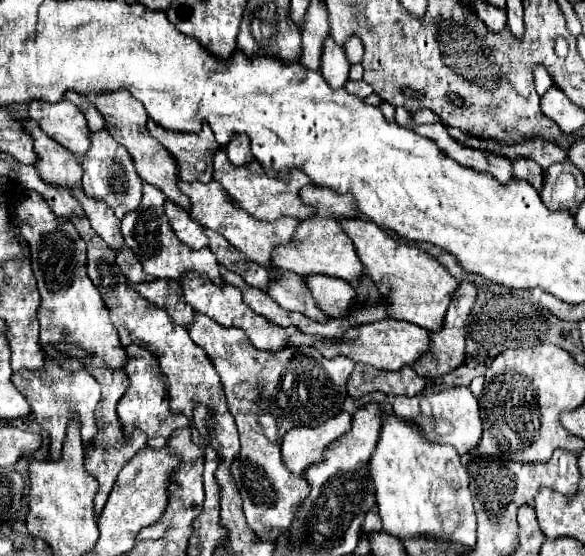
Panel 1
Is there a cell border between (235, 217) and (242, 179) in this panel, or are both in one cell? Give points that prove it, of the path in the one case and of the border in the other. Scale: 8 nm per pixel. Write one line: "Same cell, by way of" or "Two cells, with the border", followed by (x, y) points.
Two cells, with the border (213, 179), (224, 187), (230, 198), (235, 200), (235, 203), (238, 203), (240, 208), (249, 212), (258, 220), (275, 220)

